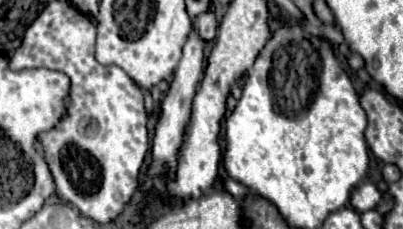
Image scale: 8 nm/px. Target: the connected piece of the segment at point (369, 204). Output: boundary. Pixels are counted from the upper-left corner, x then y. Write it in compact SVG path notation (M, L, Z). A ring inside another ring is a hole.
M360 183L354 193L350 195L350 205L358 211L358 213L364 213L364 211L370 211L374 209L382 199L382 193L378 191L378 187L374 183Z

